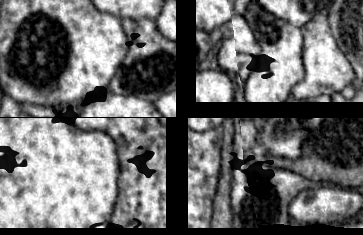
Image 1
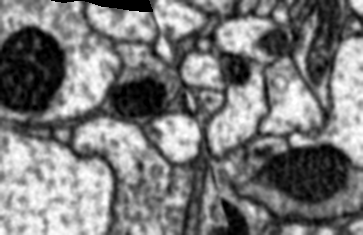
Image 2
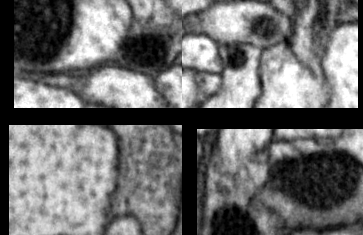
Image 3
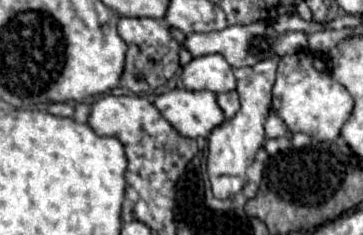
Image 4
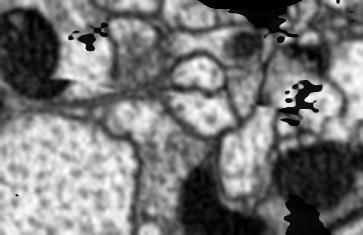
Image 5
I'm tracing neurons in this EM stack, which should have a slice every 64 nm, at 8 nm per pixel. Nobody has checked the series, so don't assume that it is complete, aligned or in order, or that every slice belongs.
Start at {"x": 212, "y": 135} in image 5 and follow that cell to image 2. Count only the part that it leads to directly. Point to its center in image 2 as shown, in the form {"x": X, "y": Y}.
{"x": 179, "y": 135}

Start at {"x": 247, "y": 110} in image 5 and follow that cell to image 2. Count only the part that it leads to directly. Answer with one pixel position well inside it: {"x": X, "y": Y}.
{"x": 212, "y": 101}

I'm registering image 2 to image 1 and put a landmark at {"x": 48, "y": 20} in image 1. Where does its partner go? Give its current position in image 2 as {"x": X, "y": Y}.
{"x": 39, "y": 39}

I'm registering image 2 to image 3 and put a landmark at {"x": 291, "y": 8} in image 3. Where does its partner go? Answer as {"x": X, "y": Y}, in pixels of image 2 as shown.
{"x": 294, "y": 23}

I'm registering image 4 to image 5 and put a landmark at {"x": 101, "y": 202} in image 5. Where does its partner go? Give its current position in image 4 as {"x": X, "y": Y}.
{"x": 90, "y": 201}

